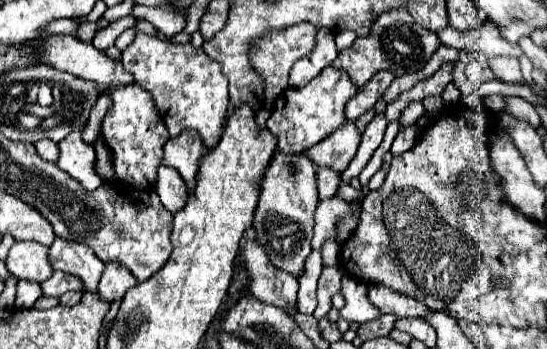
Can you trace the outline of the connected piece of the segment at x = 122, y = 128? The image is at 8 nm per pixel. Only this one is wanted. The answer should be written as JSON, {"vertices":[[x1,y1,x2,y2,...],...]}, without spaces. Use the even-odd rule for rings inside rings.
{"vertices":[[136,83,114,87,108,95,112,99,112,105,102,121,102,135,112,149,114,175,118,181,130,187,154,189,156,173,164,157,162,147,170,137,168,129,164,129,164,121,160,121,160,113,156,113,152,95,146,89,140,89]]}

